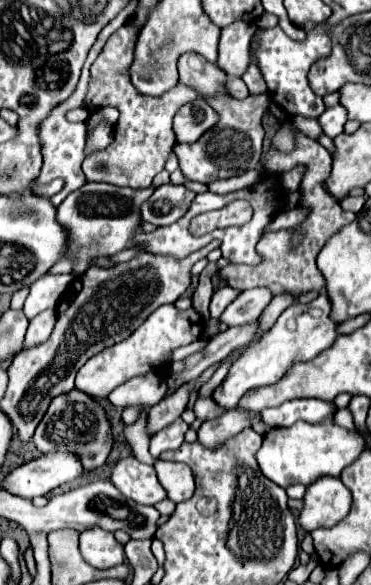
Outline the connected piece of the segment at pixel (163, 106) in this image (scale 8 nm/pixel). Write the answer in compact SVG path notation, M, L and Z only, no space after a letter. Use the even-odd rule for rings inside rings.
M125 24L113 33L104 45L99 60L91 66L91 80L83 108L99 110L105 106L119 108L119 120L115 124L113 142L99 152L93 152L82 163L82 170L89 182L109 182L119 187L145 189L151 186L157 172L165 166L165 160L175 144L175 134L171 130L175 112L195 100L195 88L177 84L161 96L145 96L131 84L129 68L133 64L133 52L139 31L136 27ZM97 164L105 164L107 170L97 170Z

